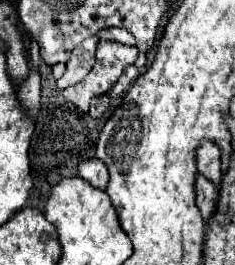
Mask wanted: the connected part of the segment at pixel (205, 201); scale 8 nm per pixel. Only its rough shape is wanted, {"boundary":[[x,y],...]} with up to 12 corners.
{"boundary":[[197,174],[197,208],[203,218],[213,214],[215,184]]}

